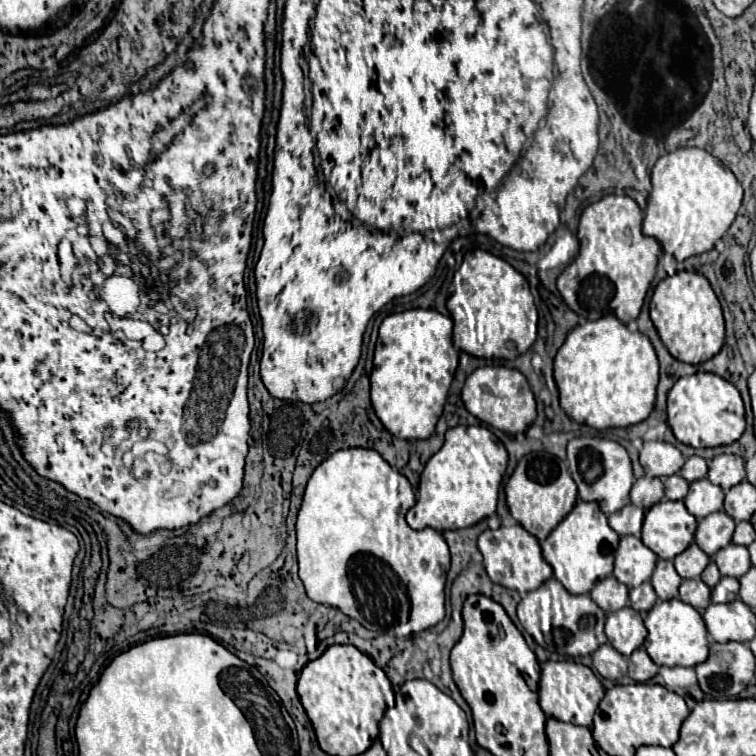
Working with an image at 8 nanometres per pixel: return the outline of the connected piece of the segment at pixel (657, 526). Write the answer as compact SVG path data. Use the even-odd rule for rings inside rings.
M662 499L654 507L648 509L642 525L642 541L646 547L650 547L660 559L674 559L678 553L682 553L694 539L696 531L696 517L686 511L686 505L682 501L668 501Z

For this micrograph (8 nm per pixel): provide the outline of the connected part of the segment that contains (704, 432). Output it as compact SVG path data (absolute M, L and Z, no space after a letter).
M698 371L680 377L668 393L668 425L674 437L690 447L718 447L734 443L746 427L744 405L738 389L722 377Z

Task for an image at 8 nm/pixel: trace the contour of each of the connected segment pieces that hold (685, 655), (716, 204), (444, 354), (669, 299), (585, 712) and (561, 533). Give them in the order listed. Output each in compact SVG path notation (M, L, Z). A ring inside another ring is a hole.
M680 599L658 601L644 617L644 627L648 629L644 647L656 665L696 667L698 663L702 663L708 657L710 647L708 647L708 639L706 639L704 619L700 617L700 613L692 605L688 605Z
M698 147L676 149L662 155L652 167L652 191L648 195L642 233L654 237L678 261L706 253L732 225L743 195L734 173L708 151Z
M434 309L388 315L380 325L374 353L372 407L382 425L398 439L428 439L442 415L458 353L452 345L452 319Z
M682 271L658 283L650 301L650 319L670 351L678 361L698 365L712 359L724 345L724 317L716 293L708 279L700 273Z
M546 661L540 673L538 694L540 707L548 717L574 725L592 727L592 717L594 711L598 709L600 699L604 697L604 687L596 679L592 669L586 665L572 661Z
M578 501L566 519L542 541L542 555L566 591L572 595L586 595L598 581L612 575L618 541L618 533L610 529L608 519L600 507L596 503Z

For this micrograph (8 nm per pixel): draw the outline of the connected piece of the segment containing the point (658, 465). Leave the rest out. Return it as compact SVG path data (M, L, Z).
M648 441L640 451L640 465L646 471L646 477L668 477L682 469L682 453L664 441Z

